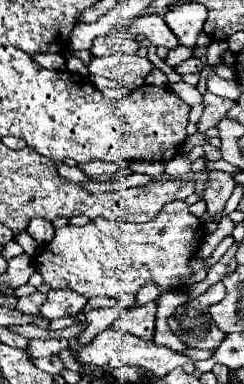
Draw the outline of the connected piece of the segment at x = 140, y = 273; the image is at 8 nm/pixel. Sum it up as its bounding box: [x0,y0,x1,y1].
[34,201,202,299]

